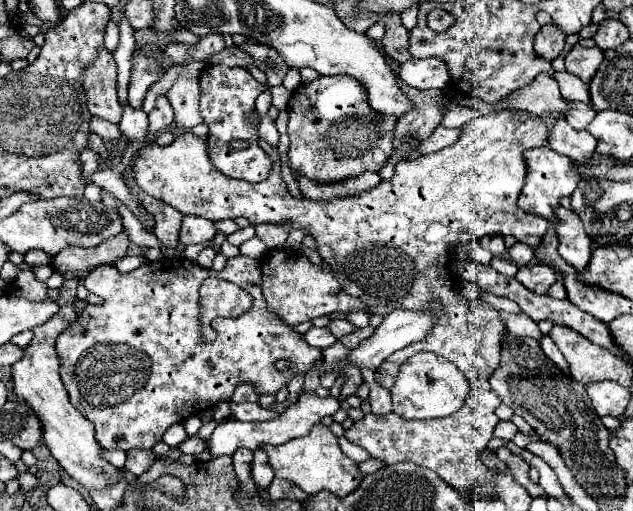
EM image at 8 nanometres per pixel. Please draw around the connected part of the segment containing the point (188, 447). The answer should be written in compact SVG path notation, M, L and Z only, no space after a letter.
M190 436L184 444L180 444L178 448L182 448L184 454L192 454L192 456L198 456L206 450L206 440L200 438L200 436Z

